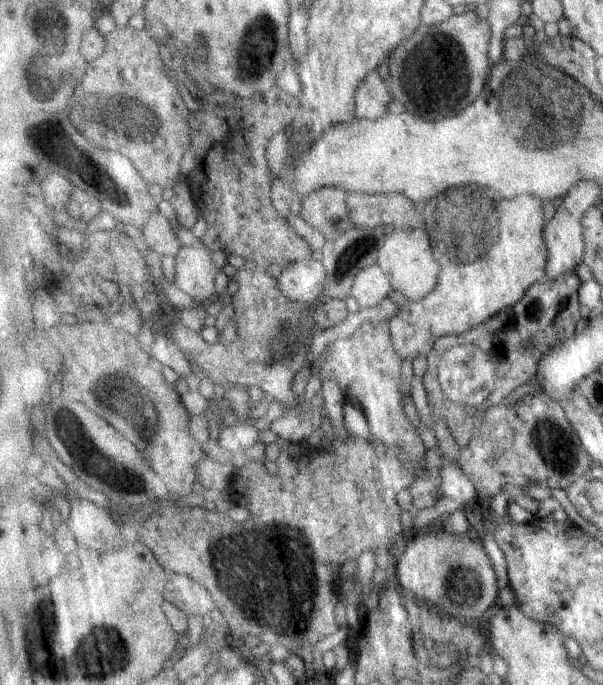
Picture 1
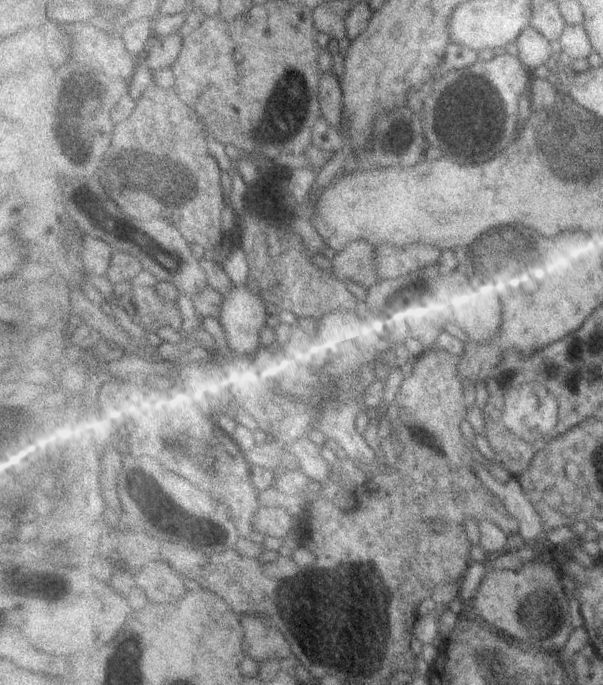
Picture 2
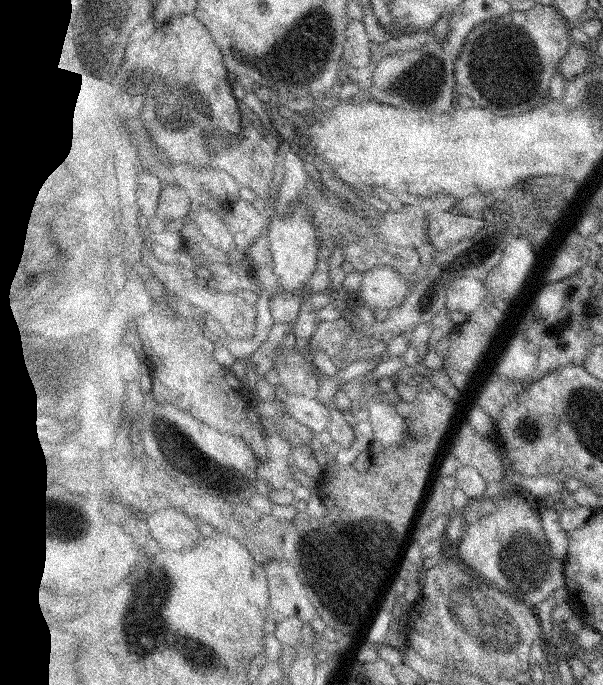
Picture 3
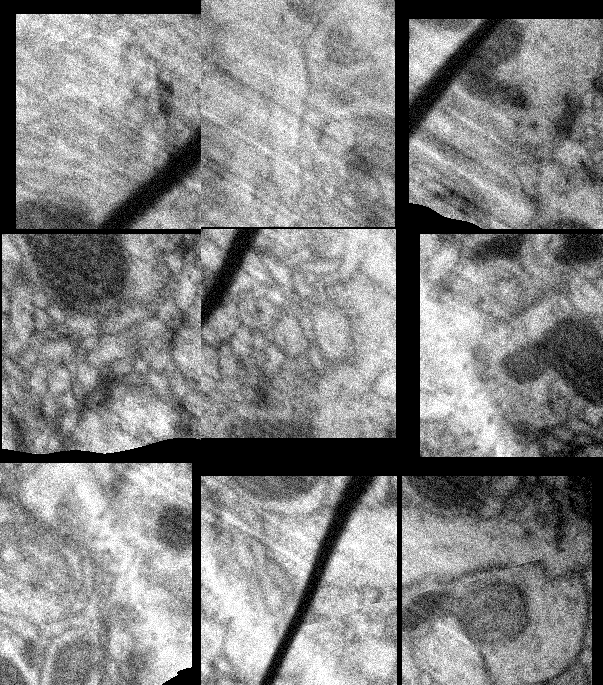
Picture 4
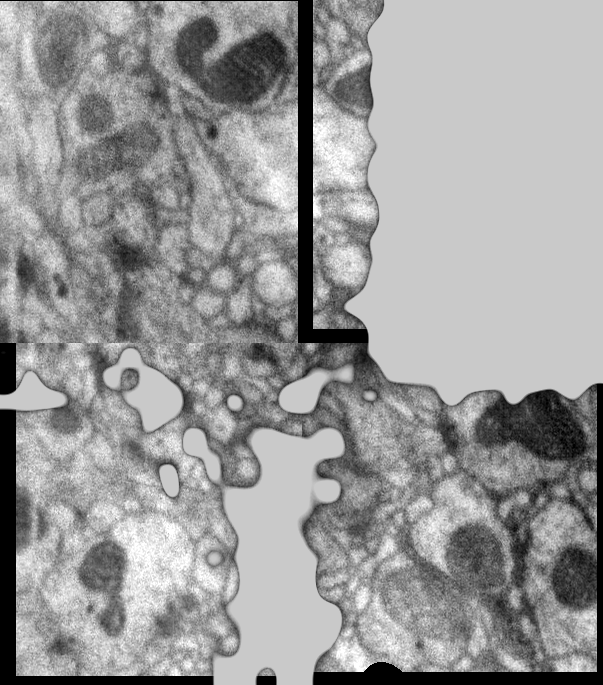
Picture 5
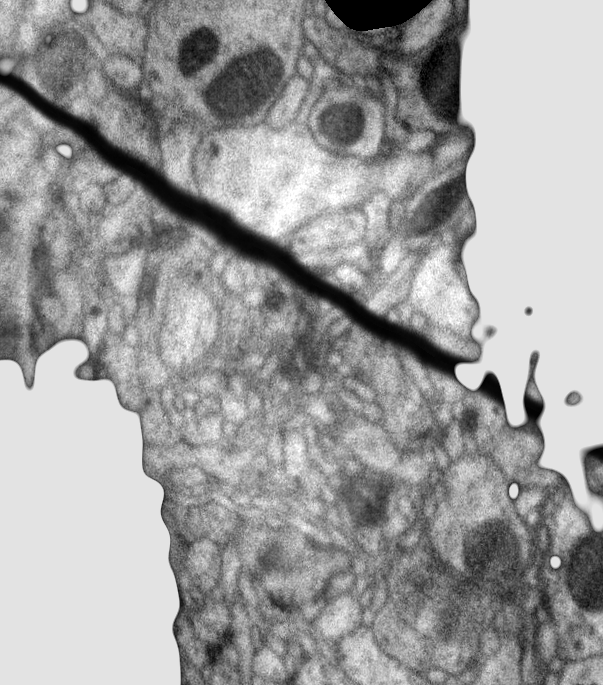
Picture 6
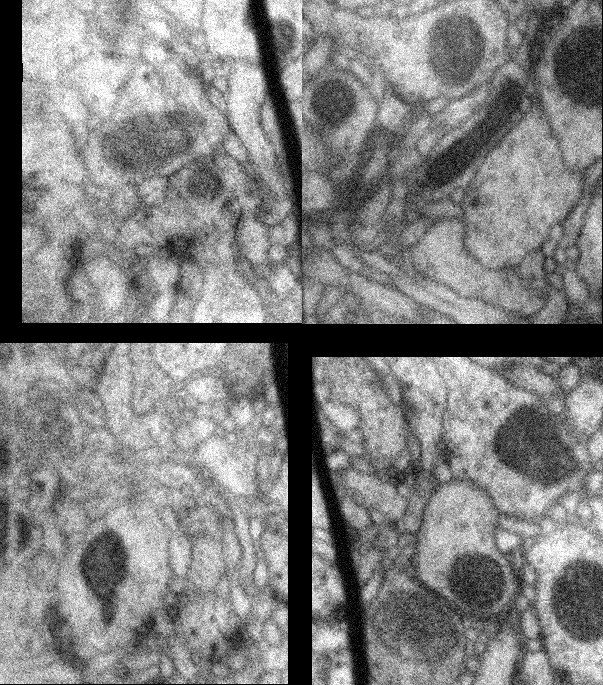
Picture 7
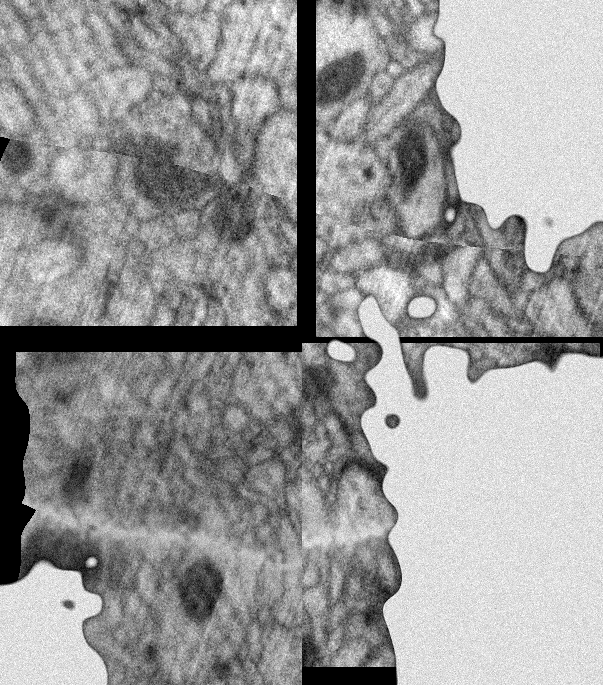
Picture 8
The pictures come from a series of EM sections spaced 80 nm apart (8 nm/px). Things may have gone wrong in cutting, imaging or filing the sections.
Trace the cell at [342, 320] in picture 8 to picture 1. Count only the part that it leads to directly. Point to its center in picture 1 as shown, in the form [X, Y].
[305, 282]

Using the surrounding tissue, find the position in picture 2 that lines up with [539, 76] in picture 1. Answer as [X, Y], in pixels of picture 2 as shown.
[569, 114]

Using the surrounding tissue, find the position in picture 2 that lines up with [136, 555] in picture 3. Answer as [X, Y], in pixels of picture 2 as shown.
[124, 611]

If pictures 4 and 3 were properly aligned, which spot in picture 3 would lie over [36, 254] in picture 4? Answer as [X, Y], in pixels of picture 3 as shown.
[318, 576]

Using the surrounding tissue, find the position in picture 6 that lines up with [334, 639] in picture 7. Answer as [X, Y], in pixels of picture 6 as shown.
[305, 623]

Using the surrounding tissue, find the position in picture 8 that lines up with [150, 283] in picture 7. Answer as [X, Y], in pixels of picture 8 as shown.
[175, 311]

